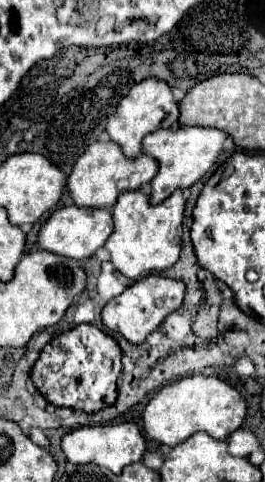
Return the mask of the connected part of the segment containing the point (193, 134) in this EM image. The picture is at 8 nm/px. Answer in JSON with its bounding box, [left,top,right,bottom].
[142,127,226,205]

